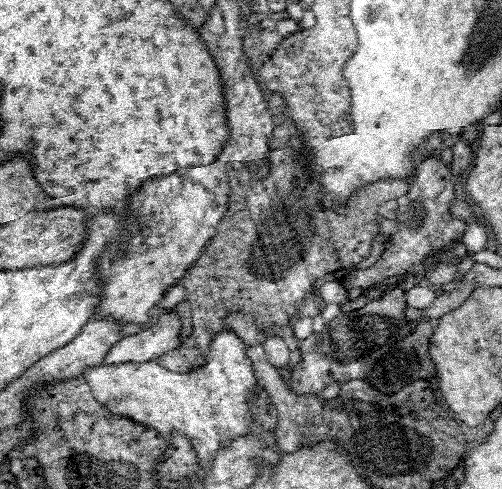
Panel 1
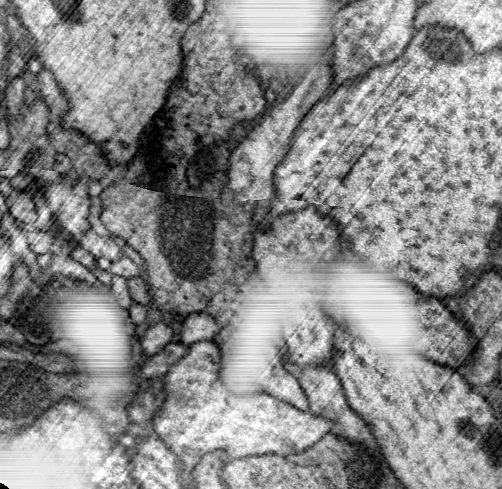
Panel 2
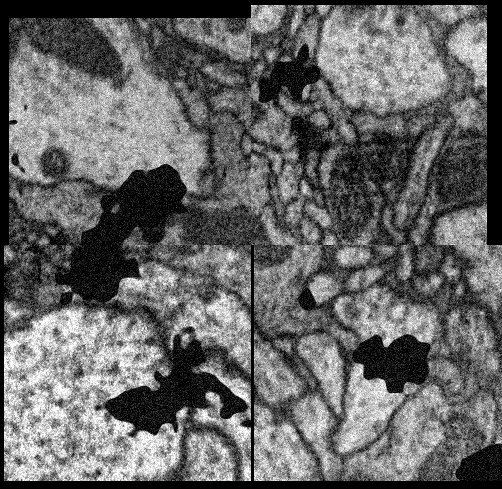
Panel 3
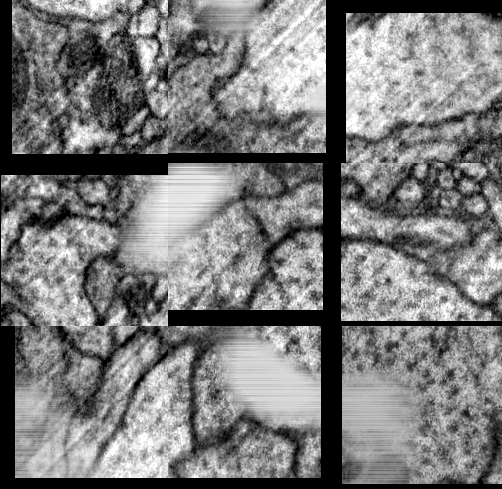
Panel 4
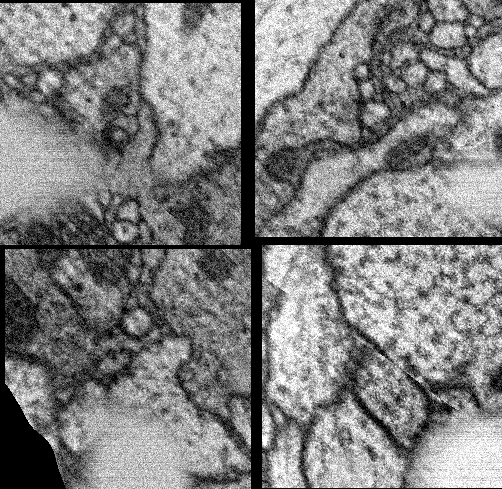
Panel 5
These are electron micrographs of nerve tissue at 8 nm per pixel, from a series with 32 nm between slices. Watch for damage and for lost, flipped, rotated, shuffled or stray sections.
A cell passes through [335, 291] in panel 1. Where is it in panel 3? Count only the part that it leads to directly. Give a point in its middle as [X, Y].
[293, 214]

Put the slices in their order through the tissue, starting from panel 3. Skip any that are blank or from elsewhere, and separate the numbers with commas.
3, 2, 1, 4, 5

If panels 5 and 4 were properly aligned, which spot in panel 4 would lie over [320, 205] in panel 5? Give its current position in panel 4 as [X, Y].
[294, 219]

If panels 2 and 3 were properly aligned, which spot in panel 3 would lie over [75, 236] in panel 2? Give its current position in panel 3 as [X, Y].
[294, 146]

